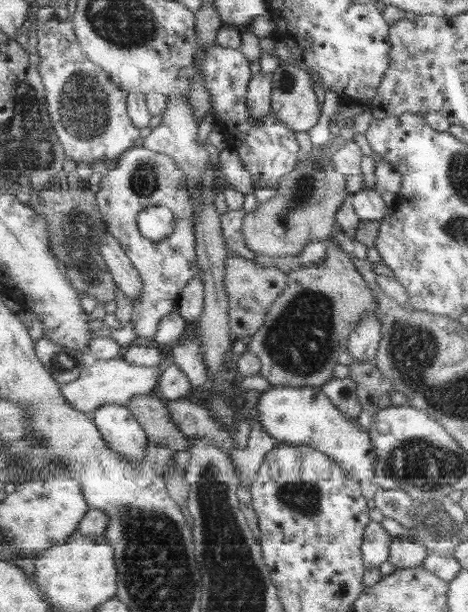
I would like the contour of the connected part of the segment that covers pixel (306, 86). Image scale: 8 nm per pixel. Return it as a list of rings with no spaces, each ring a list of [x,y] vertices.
[[[285,64],[275,70],[275,94],[273,94],[272,112],[275,114],[289,129],[295,130],[295,133],[309,132],[319,118],[321,118],[321,104],[319,104],[319,96],[313,90],[313,80],[309,72],[293,66],[293,64]]]

